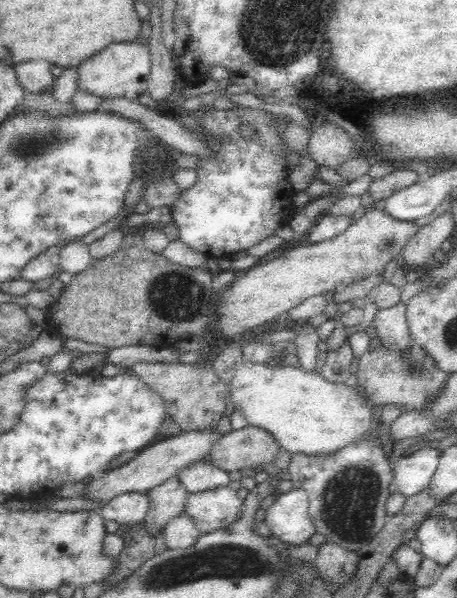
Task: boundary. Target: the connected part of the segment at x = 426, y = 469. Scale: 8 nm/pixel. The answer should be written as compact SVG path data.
M424 447L412 456L401 457L394 463L393 491L405 498L425 490L435 474L440 458L440 448Z

